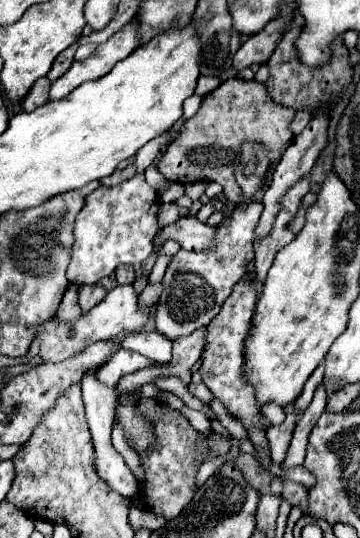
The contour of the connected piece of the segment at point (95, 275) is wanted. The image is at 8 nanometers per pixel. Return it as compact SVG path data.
M172 129L152 139L136 153L136 177L116 187L100 185L84 199L84 207L78 211L74 221L74 243L70 247L70 265L66 271L70 283L98 283L102 277L108 277L118 265L140 265L152 253L152 237L160 229L156 221L156 207L160 207L160 201L156 201L156 191L144 181L144 169L154 163L160 149L170 141Z

